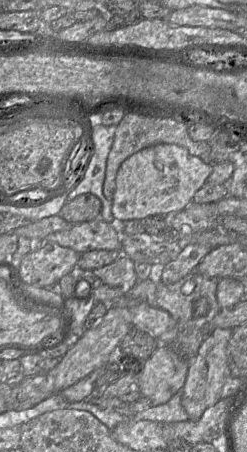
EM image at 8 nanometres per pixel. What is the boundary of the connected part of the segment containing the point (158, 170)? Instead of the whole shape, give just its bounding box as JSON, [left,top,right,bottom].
[112,143,213,221]

